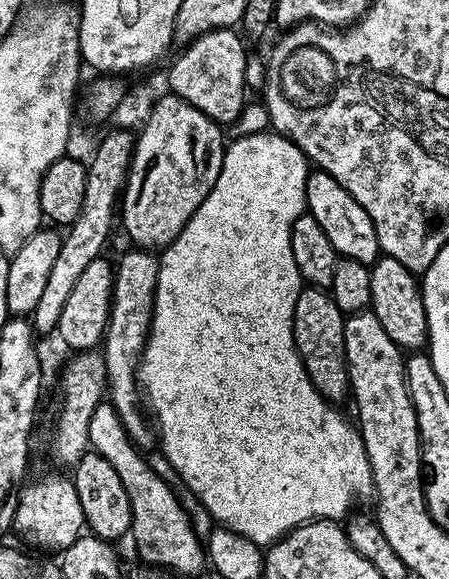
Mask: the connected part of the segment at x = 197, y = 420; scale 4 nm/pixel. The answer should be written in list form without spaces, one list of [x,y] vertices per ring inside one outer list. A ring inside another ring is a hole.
[[[275,132],[237,137],[227,143],[222,160],[222,172],[218,172],[218,180],[210,196],[202,200],[198,212],[194,212],[186,228],[182,228],[178,237],[169,246],[164,247],[159,255],[160,271],[152,313],[152,327],[138,367],[138,381],[142,387],[143,397],[150,410],[152,405],[152,410],[156,413],[154,422],[158,427],[158,450],[164,453],[164,458],[172,465],[173,472],[188,485],[189,492],[204,505],[205,512],[216,521],[213,523],[219,524],[225,530],[233,530],[246,536],[246,540],[261,548],[271,546],[289,534],[295,526],[301,526],[303,522],[314,522],[317,518],[343,519],[353,509],[351,506],[355,504],[356,498],[362,497],[363,494],[371,495],[374,490],[372,469],[359,429],[353,423],[351,426],[336,411],[339,409],[315,390],[302,364],[300,354],[296,351],[292,335],[292,303],[300,295],[302,279],[298,272],[298,264],[294,264],[290,236],[294,220],[298,220],[298,216],[305,213],[308,204],[306,184],[309,173],[310,163],[300,149],[288,138]]]

